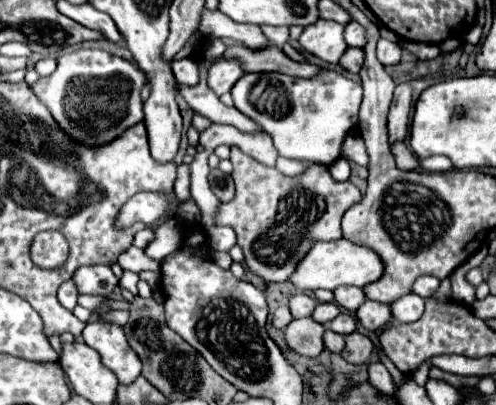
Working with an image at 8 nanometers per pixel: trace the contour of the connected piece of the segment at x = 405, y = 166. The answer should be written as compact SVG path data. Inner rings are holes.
M404 142L392 144L392 156L394 156L398 168L402 168L402 170L414 170L418 166L418 158L408 150L408 146Z

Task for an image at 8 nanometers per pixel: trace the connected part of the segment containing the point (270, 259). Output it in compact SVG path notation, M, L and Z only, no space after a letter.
M230 148L230 160L234 164L236 196L218 206L214 224L230 226L236 232L248 270L266 282L288 280L314 242L338 240L342 236L340 220L346 208L362 198L352 182L336 182L328 166L322 164L314 164L304 174L290 178L242 154L238 148Z

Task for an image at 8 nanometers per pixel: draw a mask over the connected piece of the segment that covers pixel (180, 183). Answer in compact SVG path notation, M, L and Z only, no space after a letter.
M186 164L178 166L178 178L174 182L174 192L178 202L184 202L190 198L190 170L186 168Z

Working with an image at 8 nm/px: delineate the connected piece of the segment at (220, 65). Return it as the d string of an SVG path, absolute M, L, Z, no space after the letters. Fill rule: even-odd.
M222 58L216 64L212 64L210 76L208 76L208 84L218 96L222 96L222 94L230 92L232 86L236 84L236 80L242 78L242 76L244 76L244 70L242 70L240 60Z

